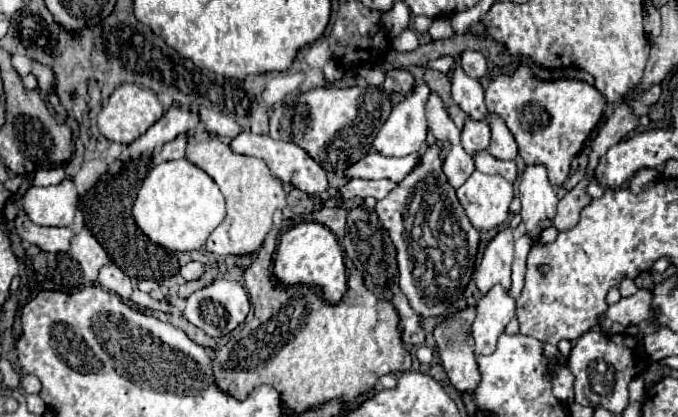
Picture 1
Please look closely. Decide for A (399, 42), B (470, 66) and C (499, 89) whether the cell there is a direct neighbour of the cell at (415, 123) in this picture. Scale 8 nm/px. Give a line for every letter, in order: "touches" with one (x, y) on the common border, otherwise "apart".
A: apart
B: apart
C: apart

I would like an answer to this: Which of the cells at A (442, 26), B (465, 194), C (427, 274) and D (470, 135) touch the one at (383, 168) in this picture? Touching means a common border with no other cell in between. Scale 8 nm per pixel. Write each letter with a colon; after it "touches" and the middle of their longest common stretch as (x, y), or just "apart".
A: apart
B: apart
C: touches (411, 170)
D: apart

